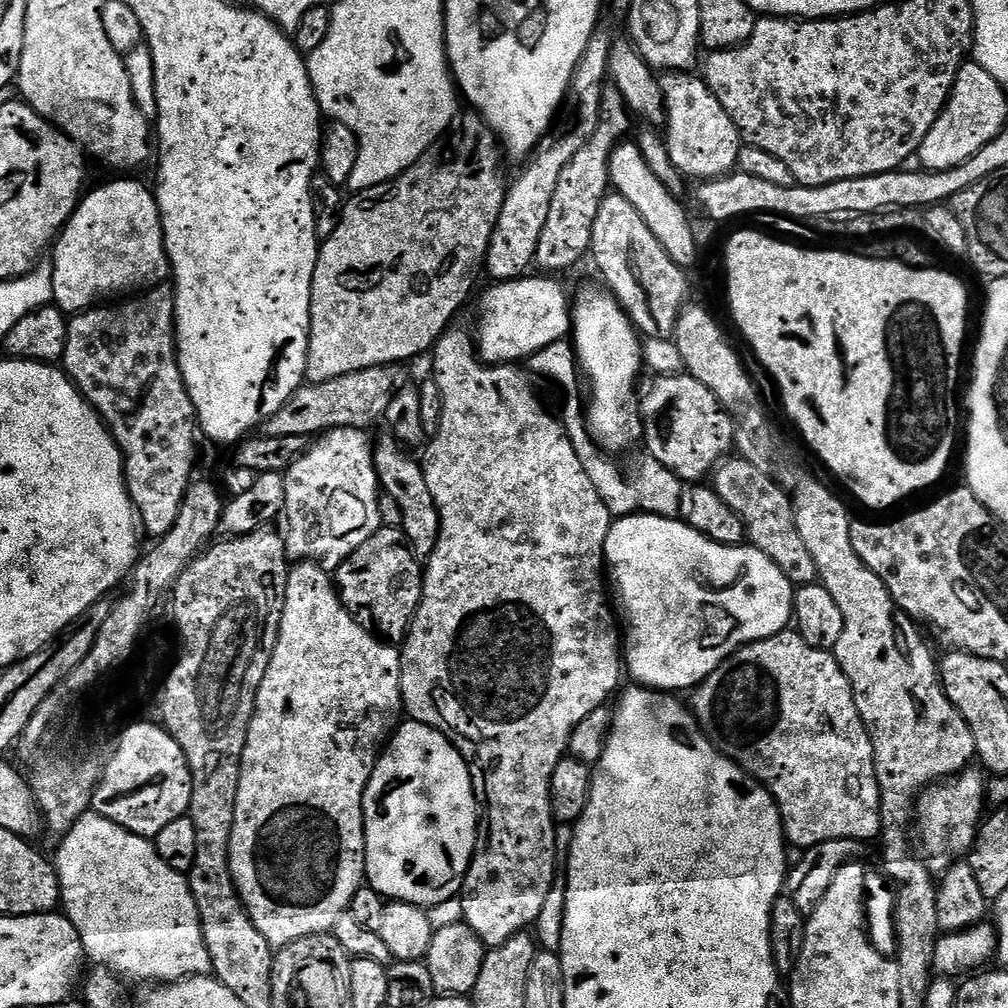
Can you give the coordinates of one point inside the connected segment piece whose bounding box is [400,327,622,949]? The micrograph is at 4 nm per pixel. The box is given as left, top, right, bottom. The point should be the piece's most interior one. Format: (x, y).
(513, 643)

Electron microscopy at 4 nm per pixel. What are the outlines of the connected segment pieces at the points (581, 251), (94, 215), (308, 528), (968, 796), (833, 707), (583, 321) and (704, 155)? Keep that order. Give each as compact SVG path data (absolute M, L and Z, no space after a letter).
M606 86L602 90L602 102L596 113L596 128L585 140L584 145L570 158L566 166L562 166L562 174L558 177L558 186L554 189L554 198L550 198L550 214L546 214L546 226L538 238L535 267L544 274L560 274L572 268L580 259L589 255L592 246L594 218L598 216L598 206L609 191L608 156L612 149L625 139L628 132L628 116L630 109L619 90L614 86Z
M112 180L109 184L104 184L101 188L96 188L92 193L89 191L87 195L81 199L76 205L74 214L69 218L67 224L60 230L59 236L54 241L54 251L50 256L52 265L52 299L55 307L59 308L65 314L75 314L85 311L93 306L99 305L103 296L112 296L115 292L124 292L127 288L136 288L132 290L147 290L156 287L158 284L165 283L170 276L170 265L168 263L168 255L164 249L164 235L162 234L162 222L160 221L160 208L156 205L156 197L153 189L148 188L144 184L139 184L136 180Z
M331 428L317 435L283 473L286 482L284 516L288 520L284 546L293 561L311 562L325 570L335 570L382 527L382 489L368 435L359 428Z
M969 766L958 775L924 789L914 805L914 824L915 827L920 827L918 844L919 847L920 844L924 847L922 856L933 874L943 874L961 858L967 857L976 840L976 829L980 827L980 821L986 812L986 807L984 808L984 804L986 805L986 776L983 771L975 772L974 769L975 767Z
M785 630L727 656L691 696L692 715L708 741L768 787L784 823L784 839L793 849L813 848L818 842L831 840L869 842L881 835L874 746L858 714L850 682L831 651L812 648L799 632Z
M607 290L601 292L584 292L580 297L575 297L572 308L572 332L576 336L574 342L575 356L578 368L586 377L592 387L592 401L586 404L586 417L588 429L595 437L596 443L608 454L624 452L635 440L639 441L642 436L642 425L638 411L638 384L636 379L642 373L642 340L638 335L638 329L629 318L615 296Z
M691 71L674 72L662 80L664 106L668 116L666 143L670 162L686 178L693 181L715 180L718 176L729 175L736 168L738 150L742 147L740 132L734 126L730 114L726 114L722 102L710 90L703 75Z

